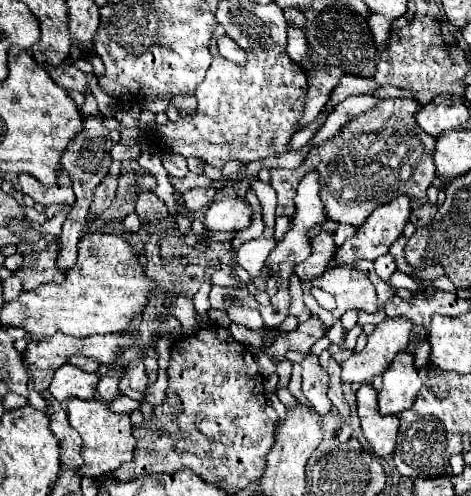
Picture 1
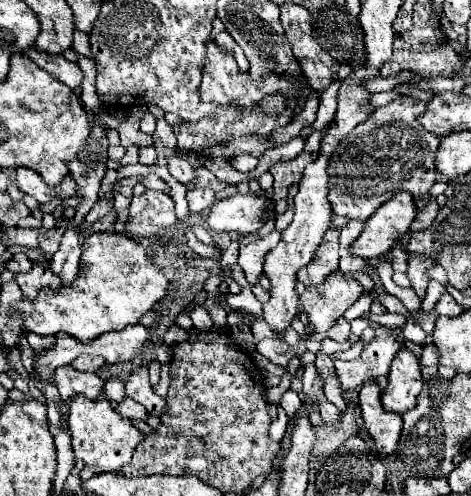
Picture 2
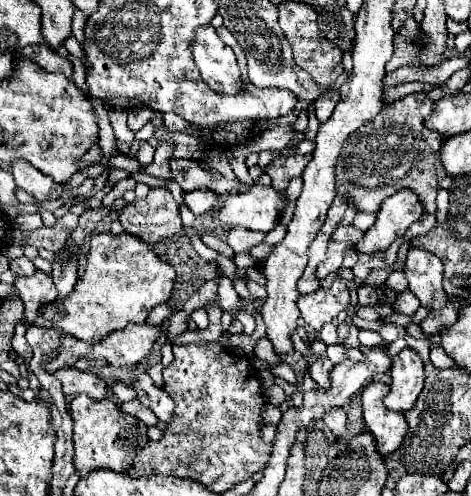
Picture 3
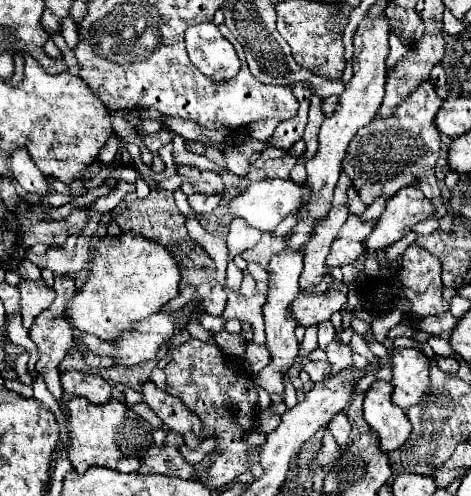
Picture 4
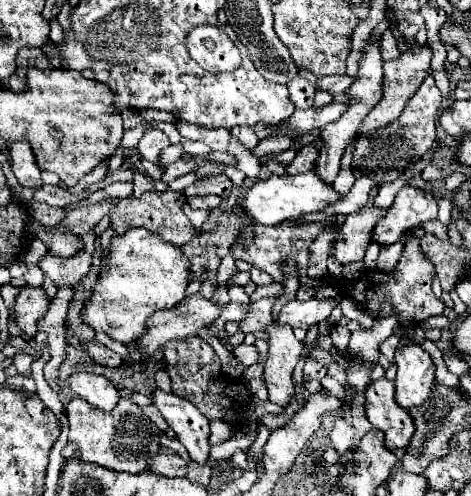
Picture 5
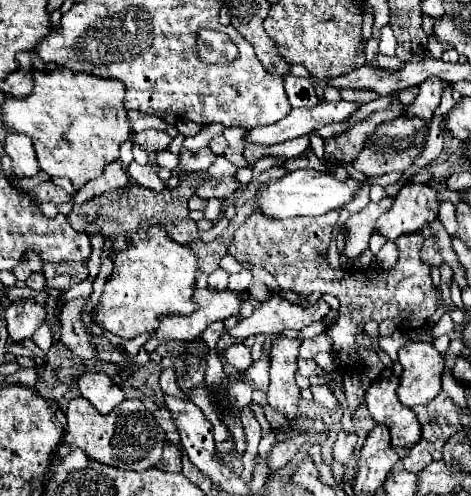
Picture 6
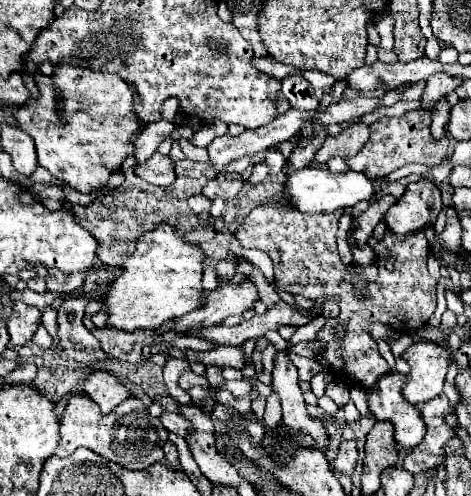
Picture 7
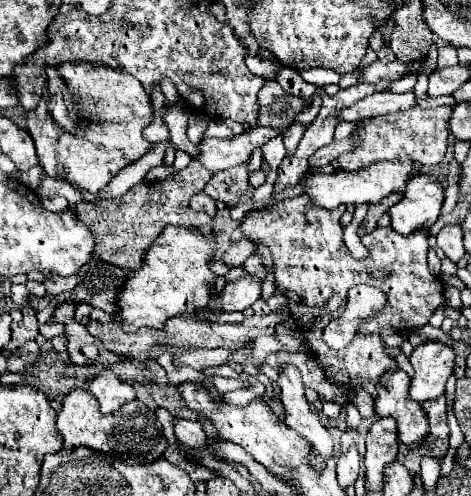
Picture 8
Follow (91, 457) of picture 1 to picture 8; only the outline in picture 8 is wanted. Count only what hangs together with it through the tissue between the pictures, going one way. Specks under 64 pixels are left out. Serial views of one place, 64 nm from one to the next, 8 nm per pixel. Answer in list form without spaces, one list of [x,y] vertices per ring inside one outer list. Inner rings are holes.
[[[82,388],[72,390],[64,398],[62,408],[56,416],[56,428],[64,438],[64,448],[88,446],[88,448],[104,452],[104,454],[110,454],[110,452],[130,454],[130,452],[136,452],[136,454],[144,456],[148,462],[156,460],[166,450],[164,430],[162,430],[162,424],[156,418],[156,412],[148,410],[140,400],[132,400],[120,412],[112,412],[112,414],[104,416],[98,410],[96,398],[88,390],[82,390]]]

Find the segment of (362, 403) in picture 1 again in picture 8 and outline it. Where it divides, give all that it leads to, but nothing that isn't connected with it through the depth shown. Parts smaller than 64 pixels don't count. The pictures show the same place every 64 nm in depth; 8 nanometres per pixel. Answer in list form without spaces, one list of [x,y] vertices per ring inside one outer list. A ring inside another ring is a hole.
[[[390,370],[380,378],[374,404],[380,418],[392,416],[398,422],[398,440],[402,444],[418,444],[430,432],[430,424],[422,406],[410,400],[408,388],[410,376],[404,370]]]

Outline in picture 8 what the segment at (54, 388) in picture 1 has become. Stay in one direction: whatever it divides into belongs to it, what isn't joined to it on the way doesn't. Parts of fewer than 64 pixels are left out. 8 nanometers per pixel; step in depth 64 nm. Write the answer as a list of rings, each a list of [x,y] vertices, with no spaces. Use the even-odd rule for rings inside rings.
[[[104,372],[92,380],[88,390],[98,398],[102,414],[110,414],[120,410],[126,402],[132,402],[136,398],[134,388],[114,376],[114,372]]]

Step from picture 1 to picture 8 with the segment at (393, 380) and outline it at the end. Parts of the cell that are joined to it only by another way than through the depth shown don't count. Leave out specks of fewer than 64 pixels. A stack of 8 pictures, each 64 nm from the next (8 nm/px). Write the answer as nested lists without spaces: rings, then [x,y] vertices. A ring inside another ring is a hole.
[[[428,340],[414,348],[410,362],[416,376],[410,384],[410,398],[416,402],[434,400],[444,394],[446,380],[454,374],[454,350],[440,340]]]

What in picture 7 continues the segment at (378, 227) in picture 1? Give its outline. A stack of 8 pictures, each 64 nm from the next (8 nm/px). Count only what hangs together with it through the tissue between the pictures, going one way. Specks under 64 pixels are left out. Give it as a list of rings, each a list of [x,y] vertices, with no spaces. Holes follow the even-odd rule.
[[[420,178],[418,182],[410,182],[406,186],[406,192],[386,212],[384,220],[388,224],[388,230],[406,236],[418,230],[432,228],[440,210],[442,200],[438,186],[428,178]]]

